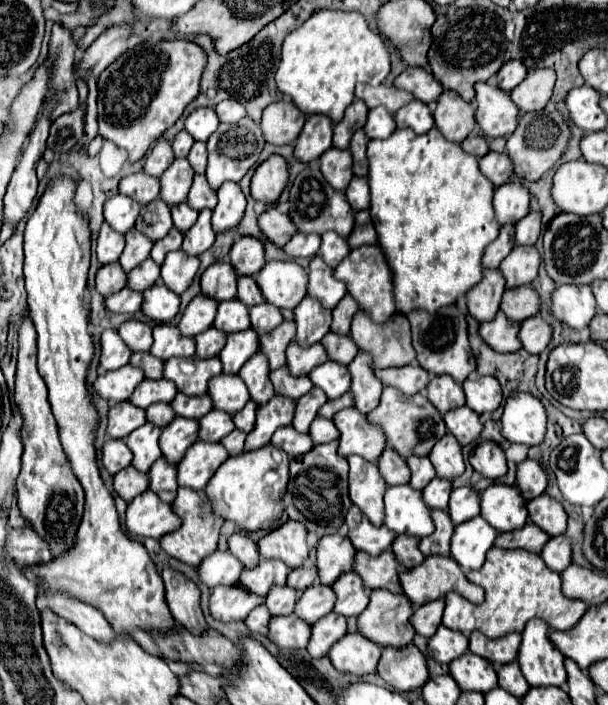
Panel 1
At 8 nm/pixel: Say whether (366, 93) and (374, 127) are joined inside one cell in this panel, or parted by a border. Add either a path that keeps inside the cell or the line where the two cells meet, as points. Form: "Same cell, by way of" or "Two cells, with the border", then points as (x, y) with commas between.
Two cells, with the border (370, 109), (382, 106), (384, 107), (384, 109), (387, 109), (387, 112), (389, 112), (389, 114), (394, 115)

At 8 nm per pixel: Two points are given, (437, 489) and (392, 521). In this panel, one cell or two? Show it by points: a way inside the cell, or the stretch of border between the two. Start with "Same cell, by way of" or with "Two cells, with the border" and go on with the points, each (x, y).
Two cells, with the border (421, 491), (421, 496), (423, 502), (425, 503), (425, 506), (427, 506), (427, 508), (430, 508), (432, 511)

